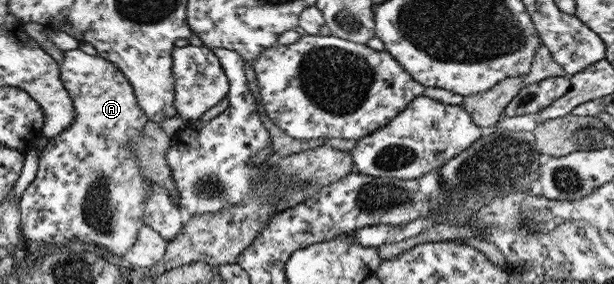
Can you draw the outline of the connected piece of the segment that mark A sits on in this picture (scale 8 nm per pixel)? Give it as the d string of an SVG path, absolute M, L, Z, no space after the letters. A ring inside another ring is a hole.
M80 48L74 49L64 53L64 60L59 65L59 75L64 85L64 88L69 93L70 98L77 114L74 124L70 125L66 131L56 135L56 137L48 138L48 145L40 151L38 160L38 171L36 178L28 188L24 191L24 195L20 198L19 209L21 213L20 231L24 237L34 241L45 241L46 243L53 243L56 246L67 245L72 243L72 238L78 238L80 241L92 244L103 245L104 249L108 251L110 257L116 261L124 257L126 252L131 251L138 239L140 228L144 226L144 198L148 196L149 191L152 189L152 183L145 179L144 171L132 151L134 142L140 141L142 130L148 122L147 116L139 109L137 99L134 95L133 88L126 80L126 77L106 59L97 56L90 56L83 53Z

